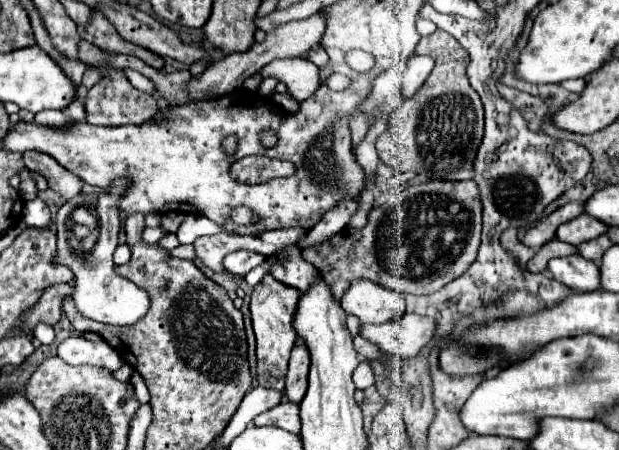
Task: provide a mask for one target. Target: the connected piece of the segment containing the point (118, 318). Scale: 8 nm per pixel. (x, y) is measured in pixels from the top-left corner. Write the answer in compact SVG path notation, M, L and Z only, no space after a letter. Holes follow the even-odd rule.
M125 178L115 180L109 192L101 194L79 194L71 202L65 202L65 206L57 212L57 256L55 262L67 266L73 270L73 286L75 292L71 294L79 314L83 314L89 320L97 320L103 324L111 326L131 326L137 320L141 320L147 310L149 310L149 296L145 290L129 282L127 278L121 278L113 270L113 250L117 248L117 236L121 228L121 218L119 218L119 202L129 188L129 182ZM77 208L87 210L95 222L97 222L97 240L93 246L81 246L81 232L75 232L75 220L73 212Z

